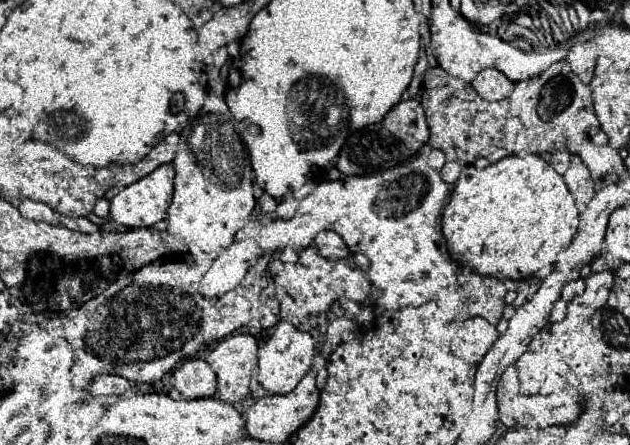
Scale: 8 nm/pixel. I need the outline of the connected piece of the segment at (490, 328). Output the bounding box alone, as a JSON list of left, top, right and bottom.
[452,317,500,363]

